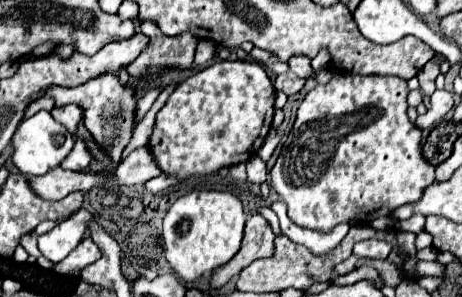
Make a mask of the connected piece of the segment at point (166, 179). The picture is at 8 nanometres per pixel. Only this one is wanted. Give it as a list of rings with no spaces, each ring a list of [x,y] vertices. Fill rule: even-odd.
[[[161,174],[161,176],[153,178],[151,182],[147,182],[147,184],[145,184],[145,188],[147,188],[149,192],[161,192],[161,190],[165,190],[165,188],[169,188],[169,186],[179,184],[179,182],[181,182],[181,180],[179,180],[177,176],[167,176],[167,174]]]

